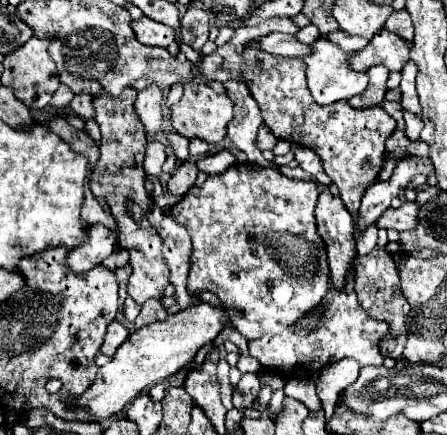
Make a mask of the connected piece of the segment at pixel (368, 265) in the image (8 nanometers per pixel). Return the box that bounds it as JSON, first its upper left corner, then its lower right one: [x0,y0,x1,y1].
[355,246,411,358]

